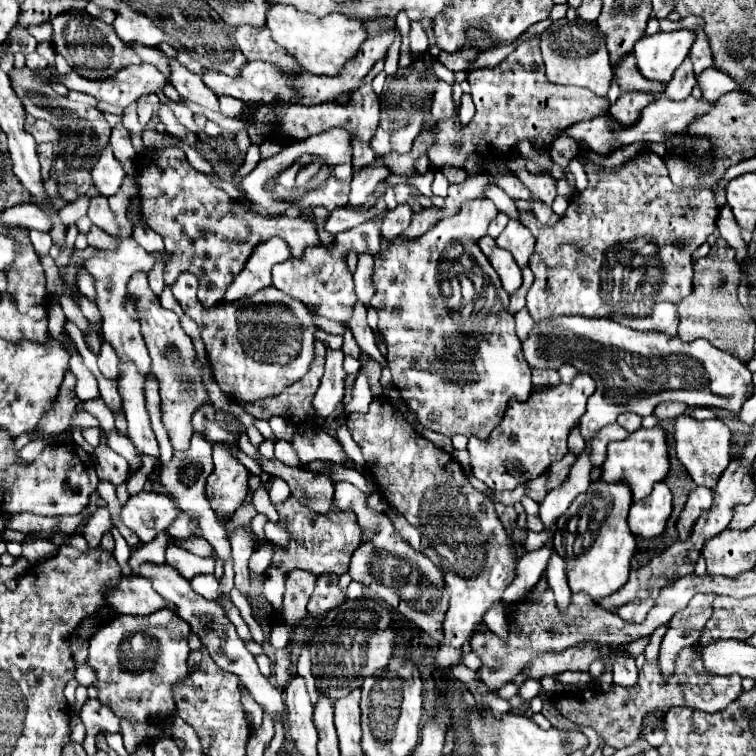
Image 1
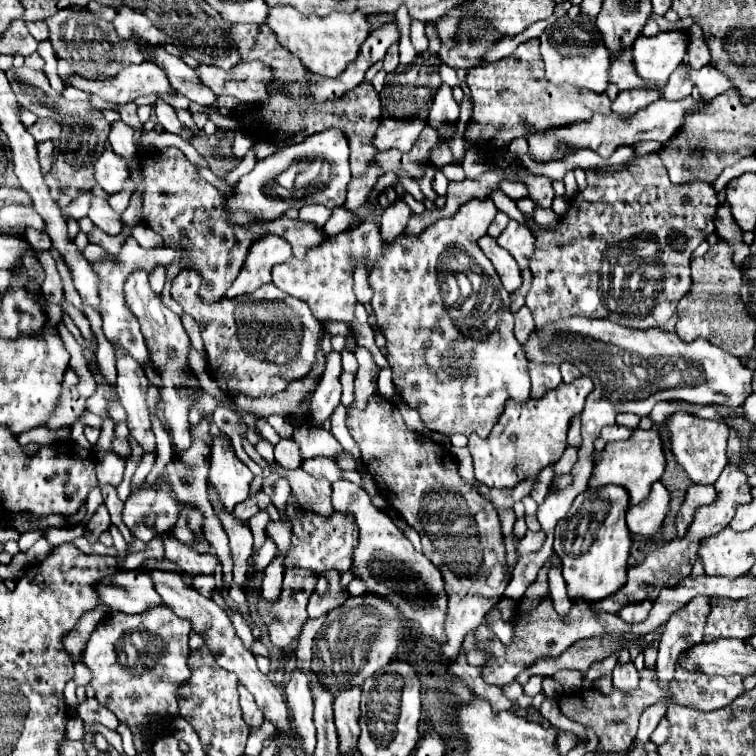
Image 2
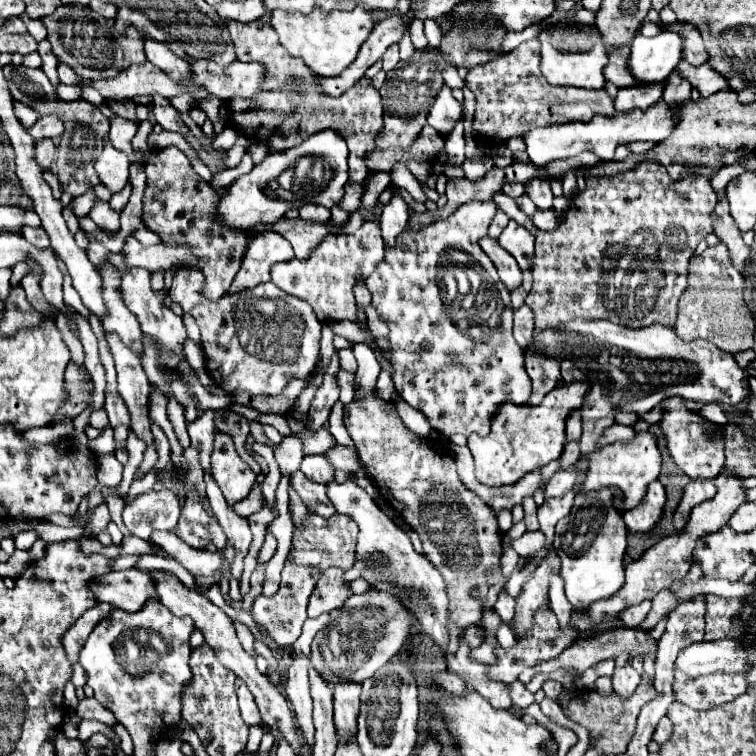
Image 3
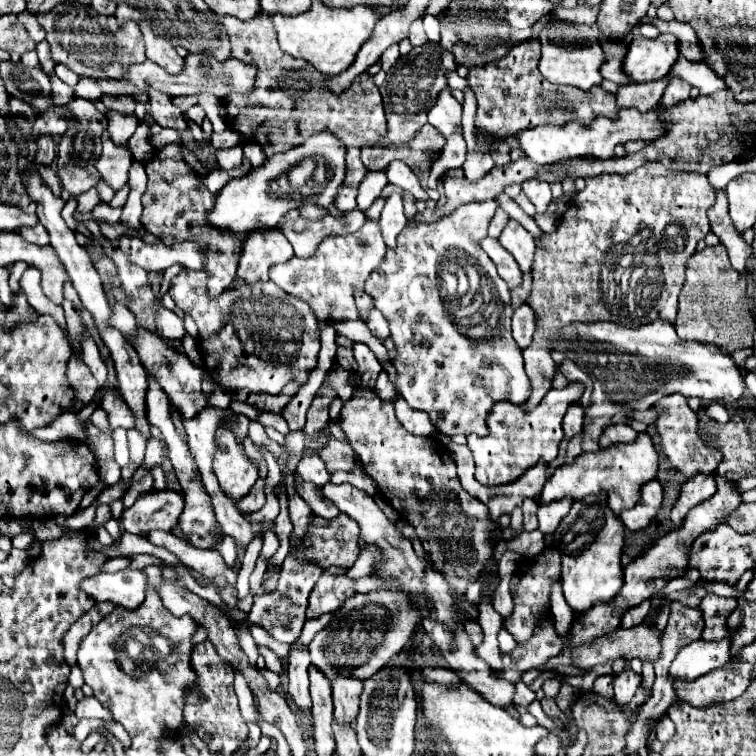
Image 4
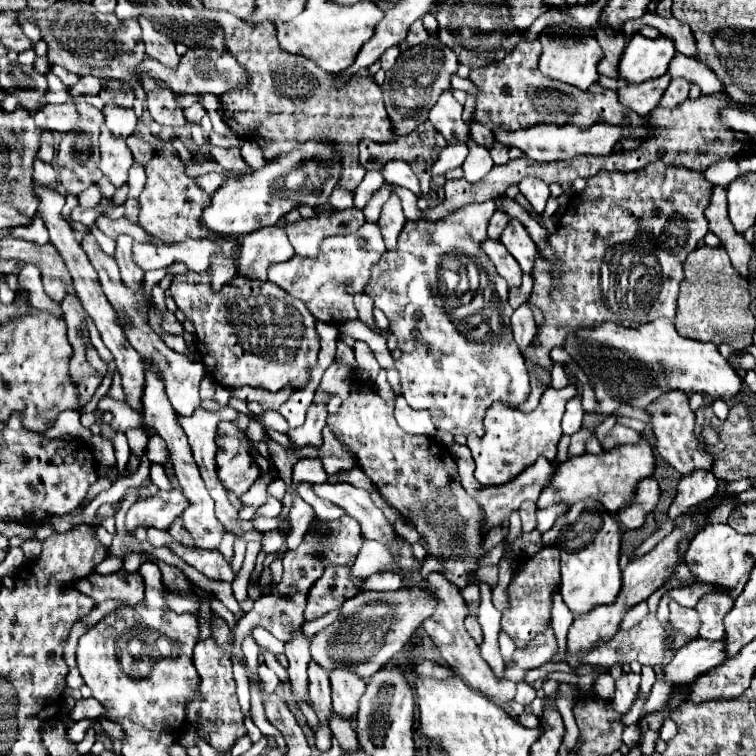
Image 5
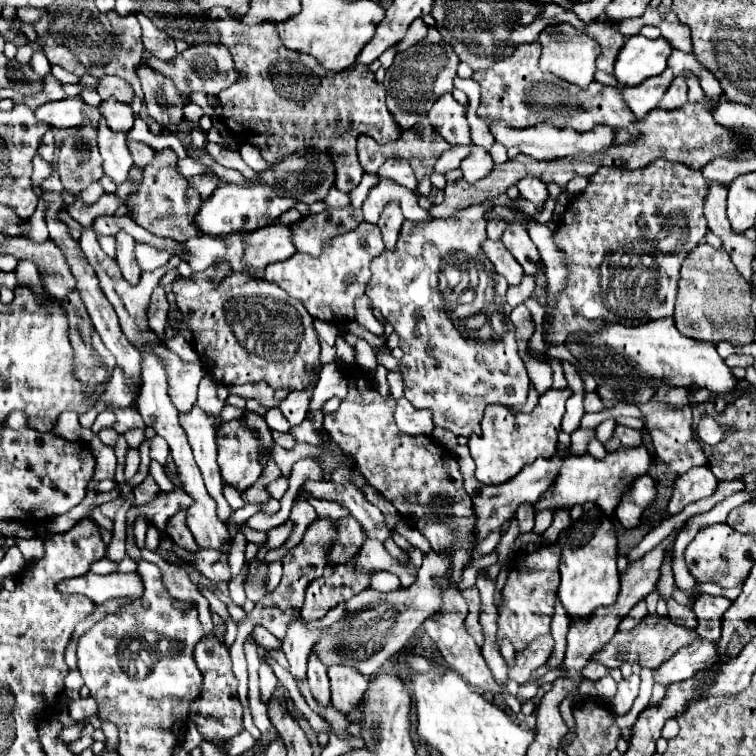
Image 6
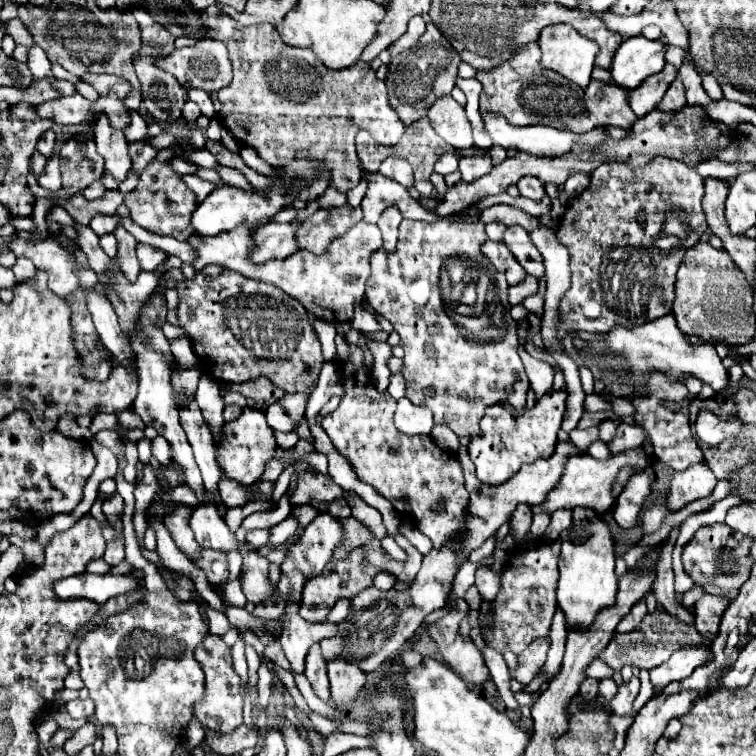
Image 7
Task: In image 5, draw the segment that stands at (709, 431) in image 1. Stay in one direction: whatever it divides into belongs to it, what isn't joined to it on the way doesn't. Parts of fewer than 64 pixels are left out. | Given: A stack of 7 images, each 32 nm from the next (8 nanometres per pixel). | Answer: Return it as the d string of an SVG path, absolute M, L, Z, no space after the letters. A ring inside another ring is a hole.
M664 392L660 398L656 398L648 408L644 408L650 414L650 426L656 436L656 452L680 474L688 474L696 468L712 468L712 456L704 452L702 442L694 434L694 412L688 406L688 396L684 392Z

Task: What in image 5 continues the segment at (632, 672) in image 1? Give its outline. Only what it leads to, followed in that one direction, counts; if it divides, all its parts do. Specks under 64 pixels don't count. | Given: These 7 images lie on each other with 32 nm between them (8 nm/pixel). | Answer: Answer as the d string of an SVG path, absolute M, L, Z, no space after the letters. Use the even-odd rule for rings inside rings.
M628 674L628 676L622 676L618 682L616 682L616 696L612 700L612 706L616 708L616 712L620 714L626 714L632 706L632 702L636 700L638 696L638 684L640 684L640 676L638 674Z

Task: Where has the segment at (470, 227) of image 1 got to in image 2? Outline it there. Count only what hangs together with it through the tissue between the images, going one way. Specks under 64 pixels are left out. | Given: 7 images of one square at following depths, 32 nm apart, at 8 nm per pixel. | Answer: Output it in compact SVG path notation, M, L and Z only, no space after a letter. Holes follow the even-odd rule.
M490 198L470 200L452 218L438 220L418 236L400 234L394 244L384 246L384 256L368 276L368 284L374 290L370 304L388 340L386 350L394 386L402 400L420 412L430 430L446 436L470 436L476 432L480 438L486 438L506 400L512 398L520 404L530 400L528 362L512 332L504 332L502 342L492 346L460 332L440 294L440 256L448 248L466 250L474 246L486 236L496 212ZM430 254L434 254L434 260L430 260Z

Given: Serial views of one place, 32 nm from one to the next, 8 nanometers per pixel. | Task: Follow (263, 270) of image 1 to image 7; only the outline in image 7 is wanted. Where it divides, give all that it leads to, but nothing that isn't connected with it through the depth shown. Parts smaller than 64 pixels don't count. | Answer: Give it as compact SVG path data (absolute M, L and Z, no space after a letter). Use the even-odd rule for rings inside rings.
M268 222L254 230L256 248L250 252L250 258L260 264L272 258L288 258L296 252L296 230L286 230L288 224Z

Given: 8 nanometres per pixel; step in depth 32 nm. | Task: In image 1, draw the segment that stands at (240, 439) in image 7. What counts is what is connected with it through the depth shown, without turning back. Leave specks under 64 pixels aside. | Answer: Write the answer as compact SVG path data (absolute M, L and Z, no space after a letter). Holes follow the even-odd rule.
M214 442L212 458L214 470L208 476L206 494L218 520L224 522L246 500L252 474L228 452L228 442Z

